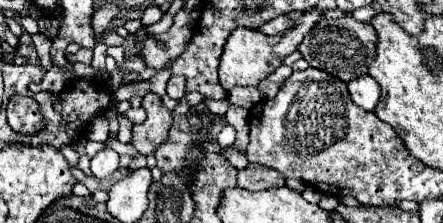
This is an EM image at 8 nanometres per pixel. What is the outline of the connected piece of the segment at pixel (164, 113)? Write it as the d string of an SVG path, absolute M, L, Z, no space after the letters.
M147 93L143 97L143 107L147 111L147 119L133 129L131 145L139 153L149 155L157 149L157 145L161 145L167 139L167 131L173 119L171 119L171 111L163 105L161 97L155 93Z

